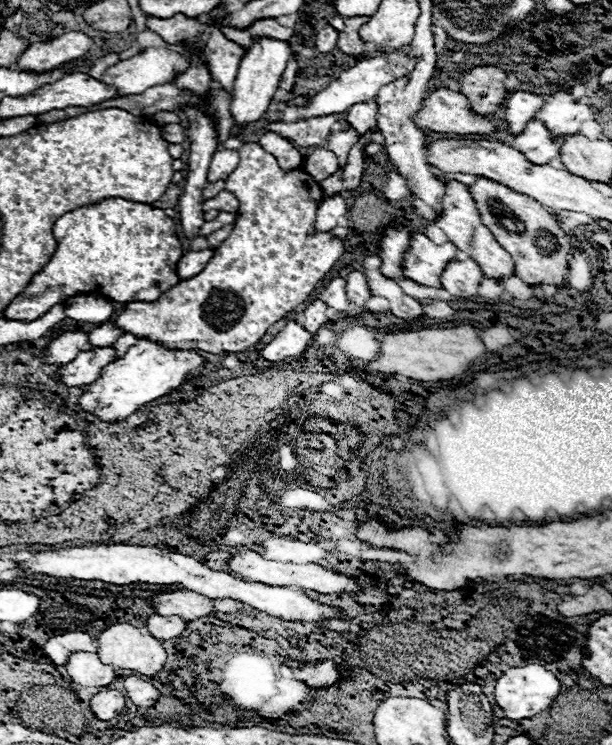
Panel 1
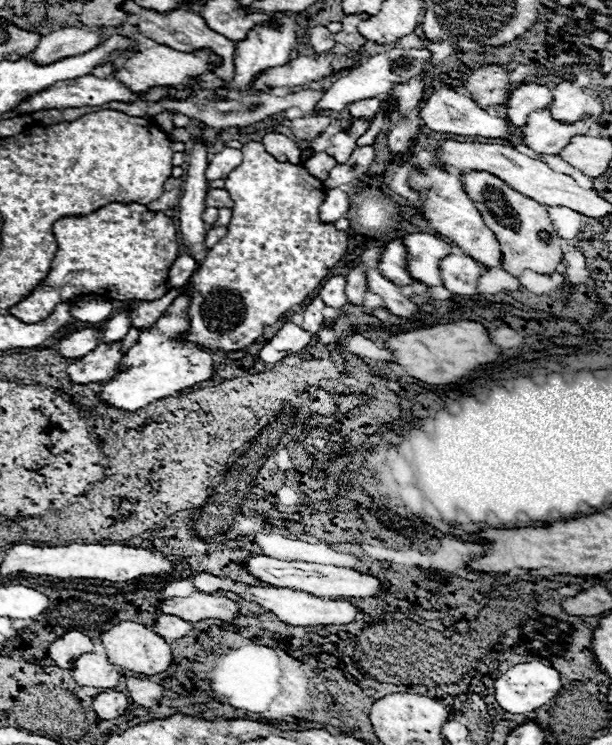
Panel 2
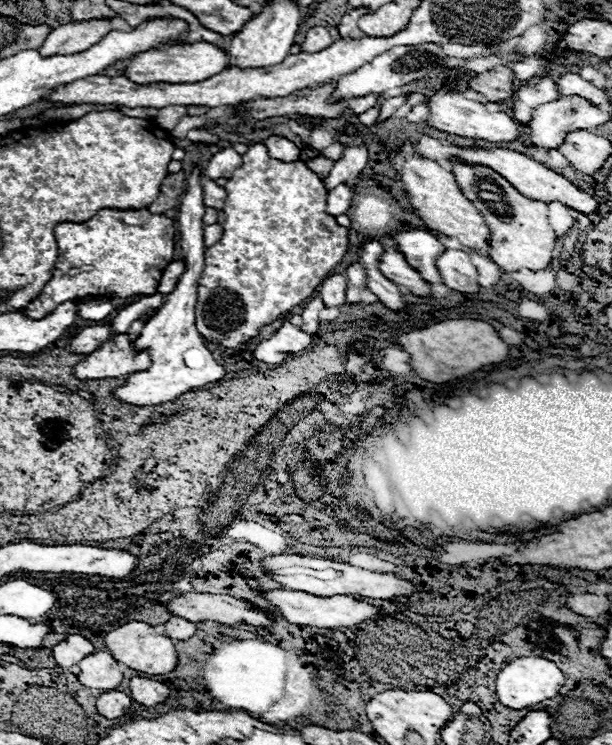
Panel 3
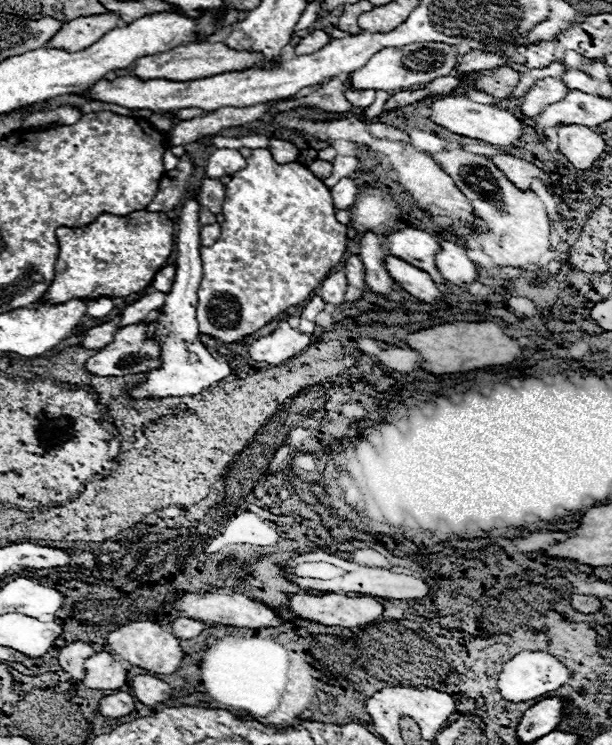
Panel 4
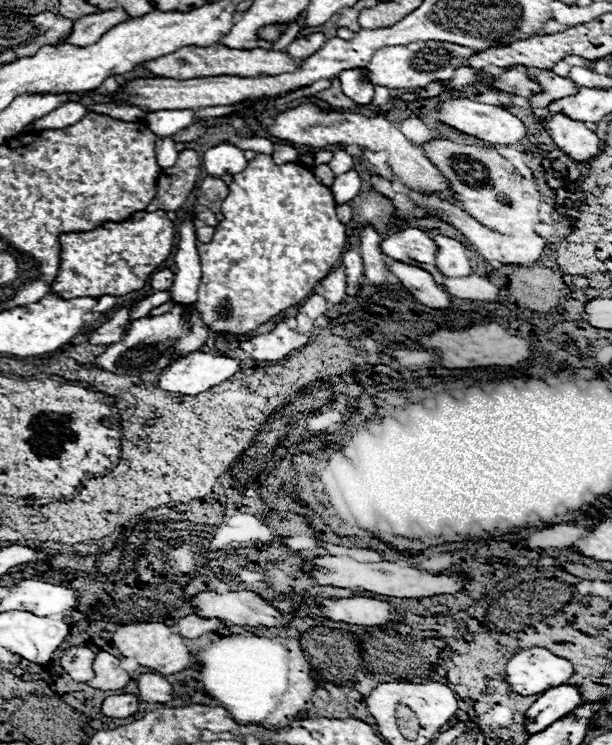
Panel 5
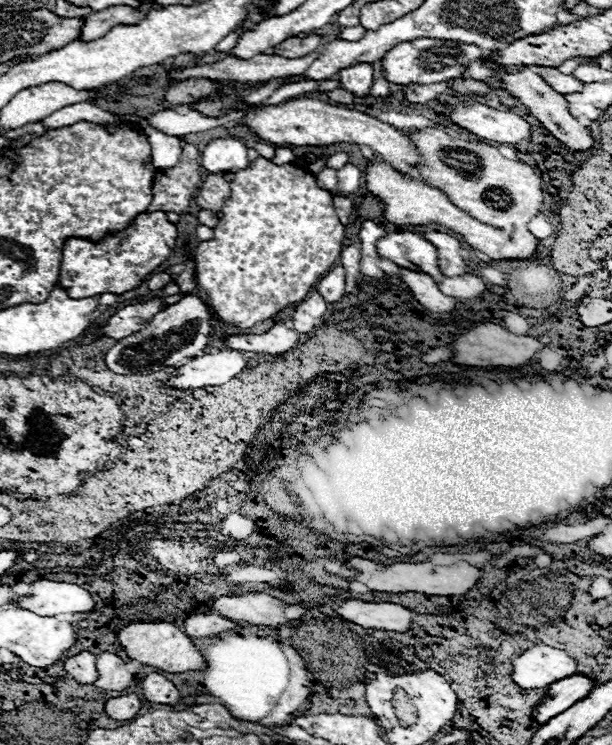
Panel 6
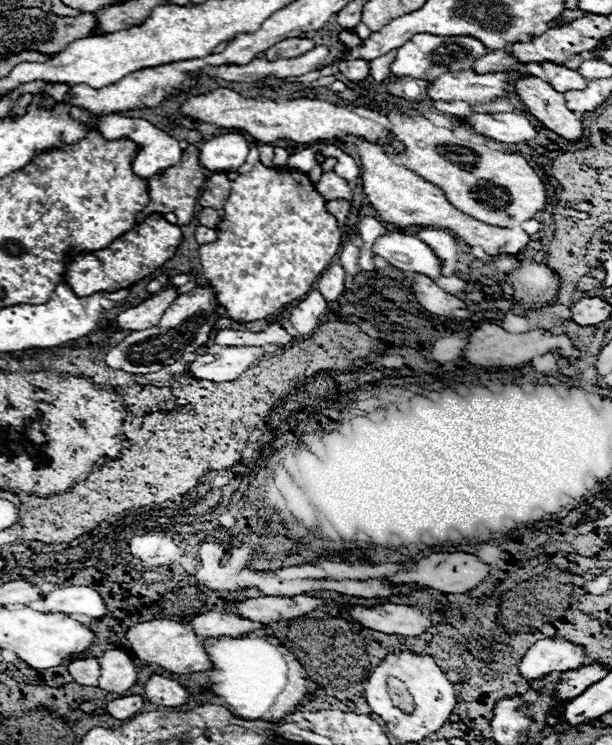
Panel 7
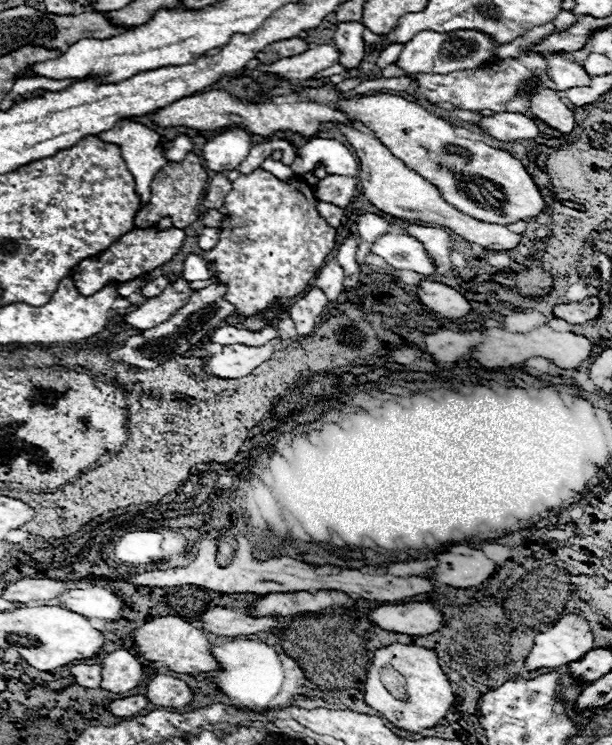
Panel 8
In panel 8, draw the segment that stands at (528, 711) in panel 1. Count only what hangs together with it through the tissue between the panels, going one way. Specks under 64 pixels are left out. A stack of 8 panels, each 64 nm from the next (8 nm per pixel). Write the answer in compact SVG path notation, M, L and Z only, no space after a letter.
M564 614L554 626L536 634L534 646L528 654L526 668L556 668L574 662L594 648L590 622L578 614Z

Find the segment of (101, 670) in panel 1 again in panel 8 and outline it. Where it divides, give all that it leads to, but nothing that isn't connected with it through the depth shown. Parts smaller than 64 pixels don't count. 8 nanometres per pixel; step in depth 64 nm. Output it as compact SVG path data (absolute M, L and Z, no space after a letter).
M116 650L102 660L102 688L114 694L128 692L142 682L144 666L128 650Z

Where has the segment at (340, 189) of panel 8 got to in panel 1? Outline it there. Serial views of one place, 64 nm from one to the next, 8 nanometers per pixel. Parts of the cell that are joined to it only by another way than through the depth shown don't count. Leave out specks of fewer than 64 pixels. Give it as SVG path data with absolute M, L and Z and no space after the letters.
M314 150L304 164L304 170L318 182L326 180L338 170L338 160L330 150Z

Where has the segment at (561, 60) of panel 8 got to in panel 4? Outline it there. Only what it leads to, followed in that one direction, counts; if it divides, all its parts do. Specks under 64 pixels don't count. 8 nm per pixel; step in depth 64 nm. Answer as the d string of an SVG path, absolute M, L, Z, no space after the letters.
M542 78L536 80L536 84L524 94L524 102L520 104L522 112L528 118L534 118L536 114L542 112L542 108L546 108L546 104L554 104L562 98L566 98L568 88L560 78Z

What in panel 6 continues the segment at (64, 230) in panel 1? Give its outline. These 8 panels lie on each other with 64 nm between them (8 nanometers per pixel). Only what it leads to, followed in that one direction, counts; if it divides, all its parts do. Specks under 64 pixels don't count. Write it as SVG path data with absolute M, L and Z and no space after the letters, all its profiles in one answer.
M164 212L138 214L134 222L114 234L104 238L100 244L90 244L88 240L70 238L62 250L62 268L58 286L68 290L70 298L88 298L96 294L124 294L142 284L142 280L154 272L176 248L178 228L168 222Z

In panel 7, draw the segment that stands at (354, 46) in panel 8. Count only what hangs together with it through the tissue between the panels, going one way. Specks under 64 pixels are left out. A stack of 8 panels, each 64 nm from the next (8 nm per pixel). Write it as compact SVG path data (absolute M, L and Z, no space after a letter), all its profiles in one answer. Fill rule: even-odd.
M344 28L344 30L338 34L338 42L344 44L346 48L354 48L354 46L362 44L362 40L356 36L354 28ZM338 60L338 68L352 84L364 82L366 74L370 72L366 60Z

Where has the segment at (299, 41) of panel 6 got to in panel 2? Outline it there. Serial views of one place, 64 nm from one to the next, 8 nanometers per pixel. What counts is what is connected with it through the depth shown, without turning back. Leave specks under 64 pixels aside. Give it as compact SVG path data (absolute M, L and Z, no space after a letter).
M316 26L316 28L312 28L310 32L308 32L308 42L310 42L310 46L312 46L312 50L314 52L328 52L330 48L334 48L334 34L332 32L328 32L328 28L326 26Z

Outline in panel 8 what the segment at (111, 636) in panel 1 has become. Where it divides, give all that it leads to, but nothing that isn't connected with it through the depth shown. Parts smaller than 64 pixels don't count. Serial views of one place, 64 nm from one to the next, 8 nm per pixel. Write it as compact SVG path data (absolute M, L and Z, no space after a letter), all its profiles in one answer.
M162 616L146 622L134 632L134 642L140 650L140 654L150 660L150 662L162 662L174 672L184 672L184 674L200 674L200 672L212 672L218 670L220 664L214 660L208 640L208 632L192 626L180 616Z

